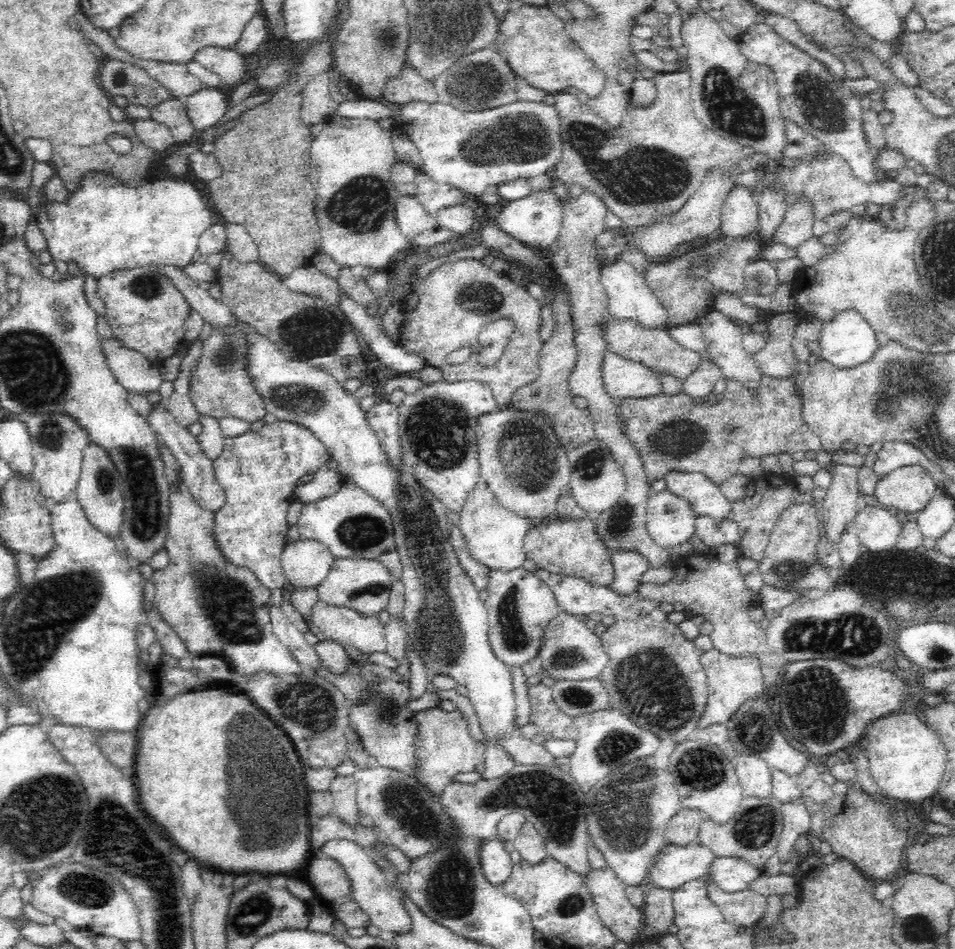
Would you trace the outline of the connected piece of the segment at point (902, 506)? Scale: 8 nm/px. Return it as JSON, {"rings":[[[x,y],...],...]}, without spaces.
{"rings":[[[910,464],[898,466],[880,476],[874,498],[878,506],[894,506],[898,512],[906,510],[918,514],[930,500],[934,500],[936,492],[938,484],[928,476],[928,472],[918,464]]]}

